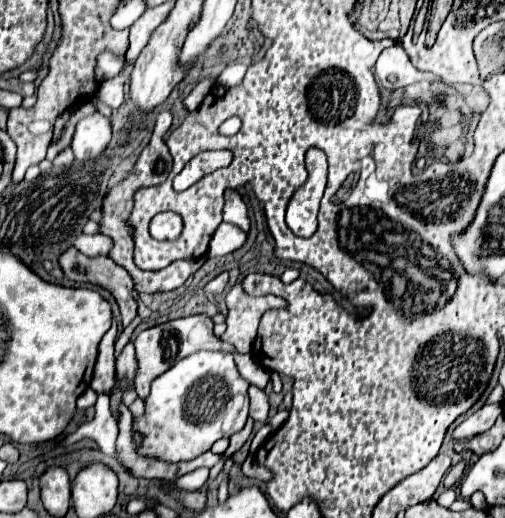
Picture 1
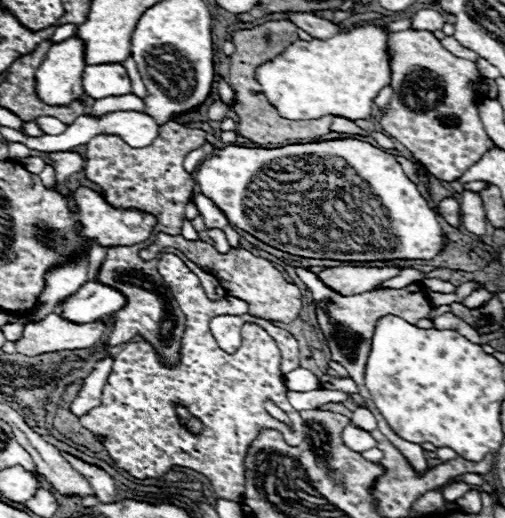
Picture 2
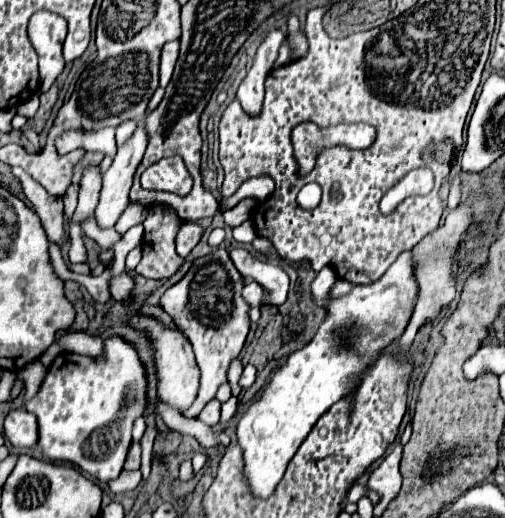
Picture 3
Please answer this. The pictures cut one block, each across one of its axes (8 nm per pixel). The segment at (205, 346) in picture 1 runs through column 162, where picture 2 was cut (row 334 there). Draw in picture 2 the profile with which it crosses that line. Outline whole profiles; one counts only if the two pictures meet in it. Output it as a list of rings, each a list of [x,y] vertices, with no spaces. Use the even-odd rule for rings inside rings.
[[[296,268],[296,274],[308,286],[308,290],[312,292],[312,298],[314,298],[314,304],[316,304],[318,326],[320,326],[322,334],[326,336],[326,340],[328,340],[332,360],[342,364],[348,370],[350,378],[356,382],[358,394],[366,400],[370,412],[374,414],[377,420],[378,430],[408,458],[408,462],[412,462],[412,466],[416,466],[416,472],[424,472],[428,468],[428,464],[426,464],[426,456],[424,456],[422,446],[414,444],[414,442],[408,442],[408,440],[402,440],[400,436],[396,436],[392,432],[392,428],[386,424],[386,420],[376,410],[376,406],[370,398],[370,392],[364,386],[364,368],[366,368],[366,360],[368,360],[368,354],[370,354],[370,344],[372,344],[376,318],[382,318],[384,314],[396,314],[396,316],[400,316],[400,318],[404,318],[412,324],[416,324],[422,318],[428,318],[432,306],[430,306],[426,294],[424,294],[424,288],[420,284],[408,284],[406,288],[378,288],[378,290],[370,290],[370,292],[364,292],[364,294],[342,296],[342,294],[330,290],[314,272],[310,272],[306,268]]]

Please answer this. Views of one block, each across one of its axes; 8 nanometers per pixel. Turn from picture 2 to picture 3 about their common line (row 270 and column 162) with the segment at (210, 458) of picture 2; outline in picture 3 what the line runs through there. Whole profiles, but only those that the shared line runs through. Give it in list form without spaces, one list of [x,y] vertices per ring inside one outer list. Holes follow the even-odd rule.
[[[170,156],[152,164],[142,174],[140,182],[144,190],[164,190],[178,196],[186,196],[193,186],[193,179],[180,156]]]

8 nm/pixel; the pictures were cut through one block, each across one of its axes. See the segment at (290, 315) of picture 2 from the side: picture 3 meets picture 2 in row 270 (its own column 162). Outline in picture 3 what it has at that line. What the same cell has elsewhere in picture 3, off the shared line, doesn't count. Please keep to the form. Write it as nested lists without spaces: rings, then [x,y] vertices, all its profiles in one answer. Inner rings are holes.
[[[150,208],[144,220],[142,260],[136,266],[136,274],[152,280],[168,280],[182,266],[182,258],[176,254],[174,236],[182,222],[170,212],[170,208]]]

